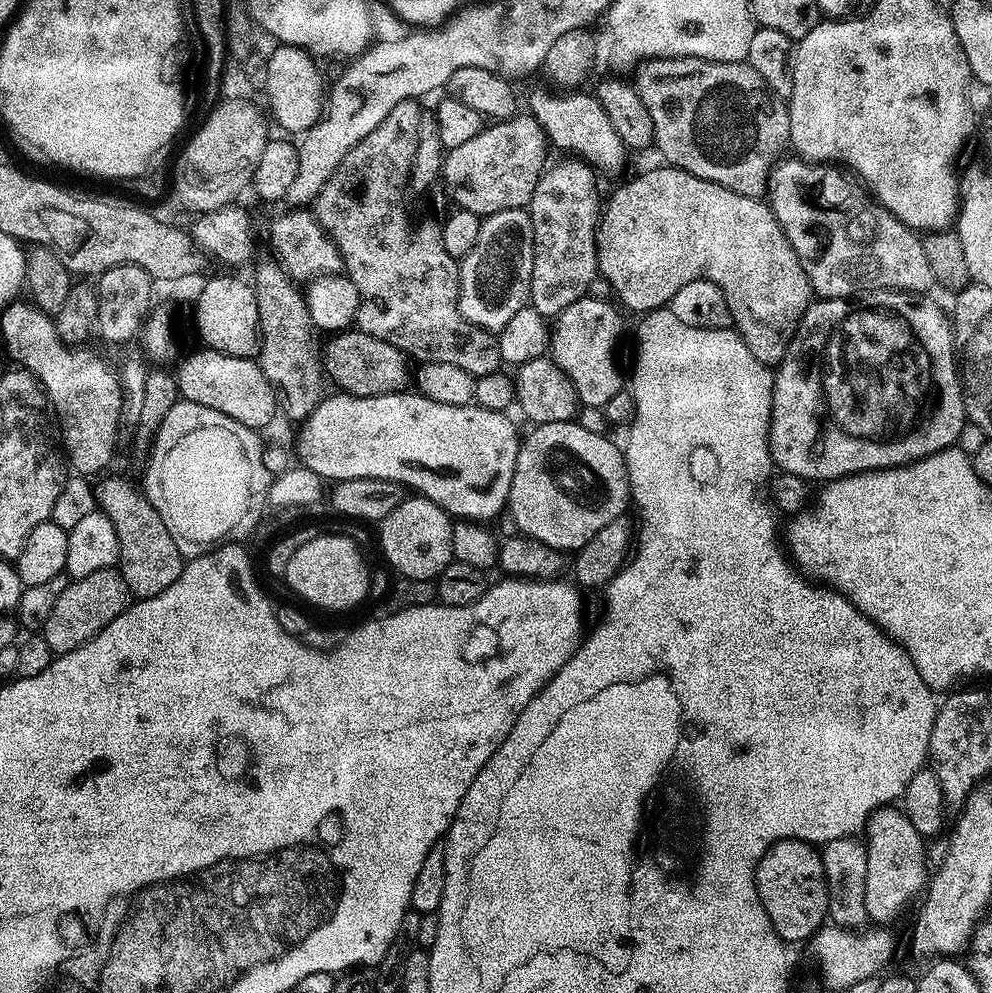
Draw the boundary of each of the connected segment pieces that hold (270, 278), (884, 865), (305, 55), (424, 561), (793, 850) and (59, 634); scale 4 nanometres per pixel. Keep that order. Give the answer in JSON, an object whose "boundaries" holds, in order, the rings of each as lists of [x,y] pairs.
{"boundaries":[[[[272,264],[258,269],[254,279],[260,323],[258,363],[276,391],[279,411],[283,415],[285,412],[292,420],[304,422],[326,396],[322,340],[315,322],[310,318],[305,293],[299,292],[300,288],[282,267]]],[[[885,806],[874,812],[866,825],[866,914],[876,926],[892,924],[912,899],[925,891],[930,879],[925,837],[914,830],[908,817],[896,806]]],[[[287,46],[273,47],[271,55],[267,57],[266,75],[268,74],[268,104],[272,107],[272,116],[288,132],[303,134],[315,126],[326,107],[326,84],[320,77],[320,68],[316,64],[312,53],[303,48],[289,48]]],[[[412,494],[401,499],[398,506],[394,506],[394,510],[390,510],[390,514],[386,514],[386,518],[379,521],[380,528],[380,548],[384,551],[384,556],[388,559],[387,567],[393,573],[399,574],[401,577],[409,576],[410,578],[418,578],[419,580],[435,581],[436,577],[442,574],[442,570],[446,570],[446,566],[453,563],[452,554],[452,525],[453,517],[447,512],[441,510],[434,502],[430,502],[425,496]]],[[[780,840],[758,862],[756,889],[762,906],[776,928],[777,934],[789,945],[799,940],[811,941],[828,920],[828,882],[820,852],[804,840]]],[[[116,568],[98,570],[94,574],[86,574],[86,578],[72,580],[66,590],[62,590],[50,618],[46,618],[42,629],[44,640],[54,654],[74,650],[87,640],[93,640],[106,626],[110,626],[110,622],[114,622],[118,614],[128,609],[129,603],[127,584],[123,580],[123,574]]]]}

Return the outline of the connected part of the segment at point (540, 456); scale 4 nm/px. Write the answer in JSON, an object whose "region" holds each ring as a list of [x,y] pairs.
{"region":[[[550,422],[537,424],[529,436],[523,437],[518,450],[518,462],[514,466],[514,482],[510,486],[507,511],[512,511],[512,520],[516,523],[517,533],[534,538],[546,546],[556,548],[565,554],[579,552],[602,526],[621,519],[625,515],[624,507],[630,504],[628,491],[628,467],[619,443],[607,440],[604,432],[582,430],[578,422]]]}

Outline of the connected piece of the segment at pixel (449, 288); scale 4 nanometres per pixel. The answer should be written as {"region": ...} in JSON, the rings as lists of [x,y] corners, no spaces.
{"region":[[[419,99],[398,102],[398,106],[394,106],[394,110],[390,110],[390,114],[386,114],[386,118],[382,118],[380,125],[370,134],[366,134],[366,138],[362,138],[362,142],[358,142],[358,146],[354,146],[354,150],[350,150],[346,154],[346,158],[340,163],[338,170],[334,170],[330,182],[326,182],[326,186],[322,186],[322,190],[316,195],[314,201],[315,217],[320,221],[325,231],[334,239],[336,245],[338,245],[343,256],[343,267],[346,275],[349,280],[354,282],[354,286],[358,286],[360,291],[360,298],[363,304],[358,313],[359,331],[370,334],[374,338],[382,338],[382,342],[390,342],[390,346],[394,346],[399,352],[403,352],[405,356],[420,364],[446,362],[449,366],[458,366],[462,370],[466,370],[466,374],[470,374],[474,378],[485,376],[486,374],[494,374],[501,371],[502,368],[500,346],[497,337],[493,333],[489,332],[487,328],[480,328],[476,324],[471,324],[462,314],[460,309],[459,263],[453,256],[440,252],[434,246],[420,245],[420,248],[417,248],[417,246],[409,244],[407,237],[404,236],[404,217],[402,217],[400,210],[400,191],[409,187],[411,166],[415,162],[415,150],[418,148],[418,128],[426,114],[425,109],[420,109],[420,104],[421,101]]]}

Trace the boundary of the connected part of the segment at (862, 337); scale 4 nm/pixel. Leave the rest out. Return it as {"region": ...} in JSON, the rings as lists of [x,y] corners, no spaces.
{"region":[[[882,288],[862,292],[843,300],[825,300],[820,298],[809,304],[806,314],[802,318],[802,322],[790,342],[788,352],[784,355],[784,359],[780,361],[774,372],[774,383],[772,385],[772,426],[768,435],[768,445],[772,450],[772,463],[781,473],[801,476],[809,482],[816,482],[816,480],[827,482],[829,480],[838,480],[841,476],[853,476],[859,472],[877,472],[883,468],[900,468],[903,464],[913,464],[914,461],[921,460],[927,456],[933,456],[935,452],[941,452],[944,448],[951,448],[959,441],[956,439],[959,438],[964,424],[966,425],[966,413],[964,411],[964,390],[960,382],[958,361],[956,359],[956,335],[952,332],[952,322],[949,313],[947,311],[943,312],[930,297],[931,295],[919,292],[901,292],[899,288]]]}

